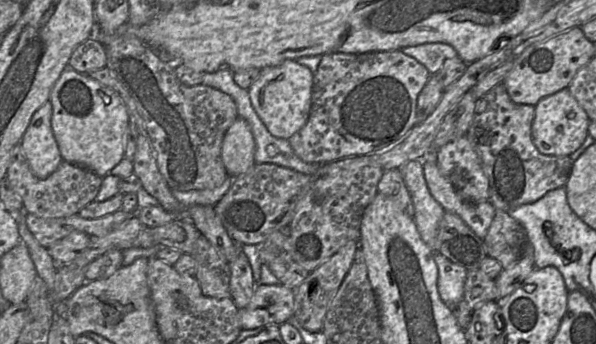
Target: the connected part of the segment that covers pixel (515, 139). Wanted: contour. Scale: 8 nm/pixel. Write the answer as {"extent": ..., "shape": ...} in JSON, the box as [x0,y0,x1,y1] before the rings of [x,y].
{"extent":[467,83,573,212],"shape":[[[503,83],[496,85],[476,103],[474,118],[467,132],[467,137],[477,152],[490,185],[489,201],[496,210],[511,212],[517,207],[533,203],[547,192],[565,186],[571,173],[573,161],[570,156],[541,154],[533,143],[532,123],[535,106],[514,103]]]}

